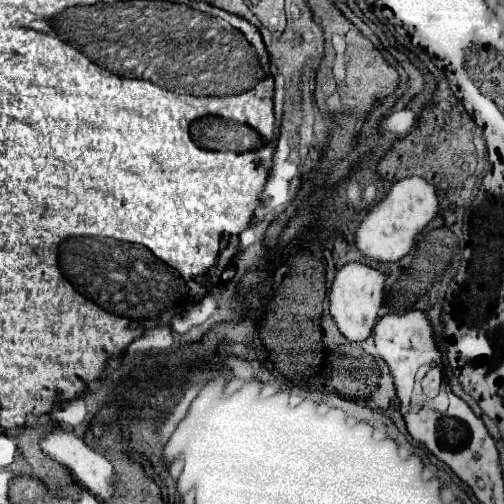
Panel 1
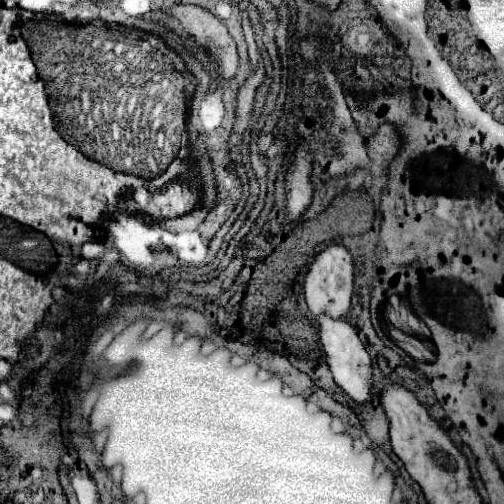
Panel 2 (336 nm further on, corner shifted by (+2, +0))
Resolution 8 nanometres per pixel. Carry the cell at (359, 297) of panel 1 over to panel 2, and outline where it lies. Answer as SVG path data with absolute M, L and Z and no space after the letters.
M320 316L320 344L324 350L324 358L326 364L332 372L334 382L356 402L362 406L368 406L372 400L372 358L368 356L368 352L364 350L364 344L358 338L358 332L354 326L350 326L350 322L346 318L340 320L332 320L328 316Z

